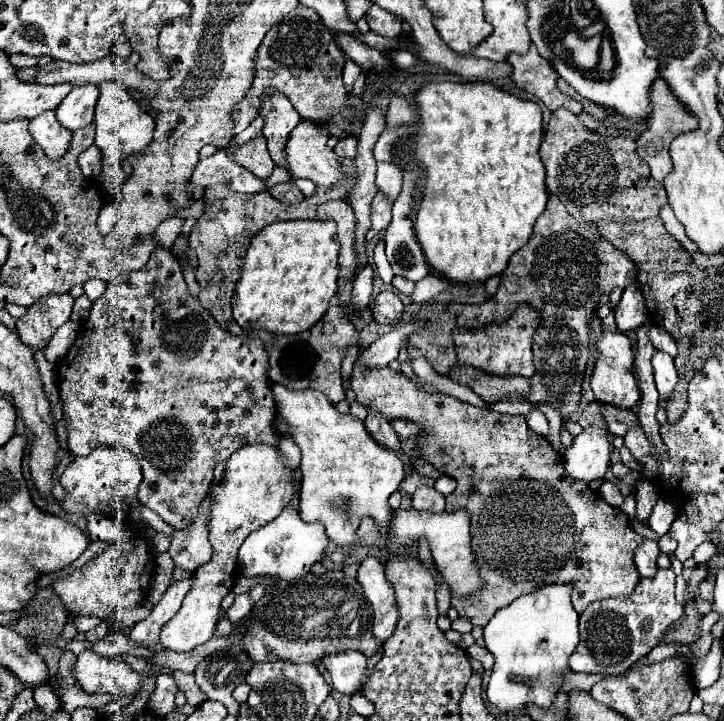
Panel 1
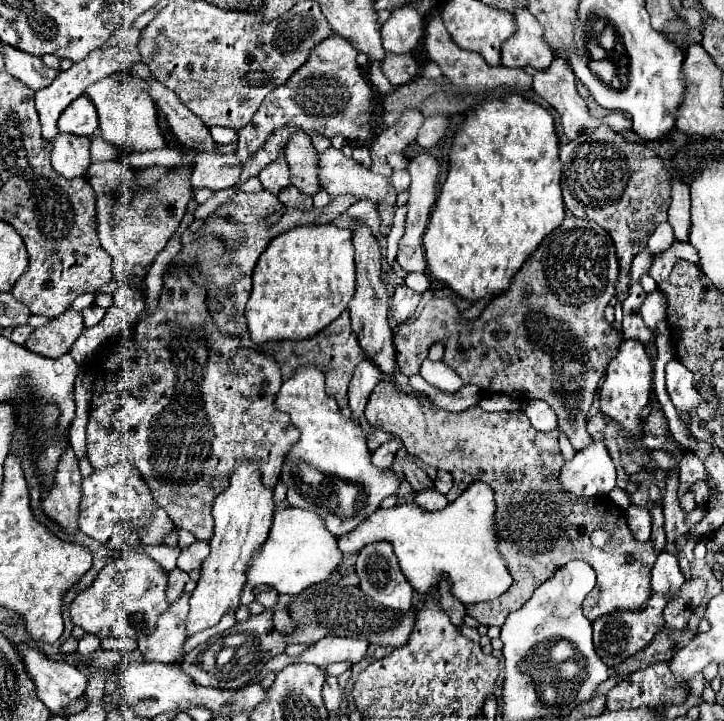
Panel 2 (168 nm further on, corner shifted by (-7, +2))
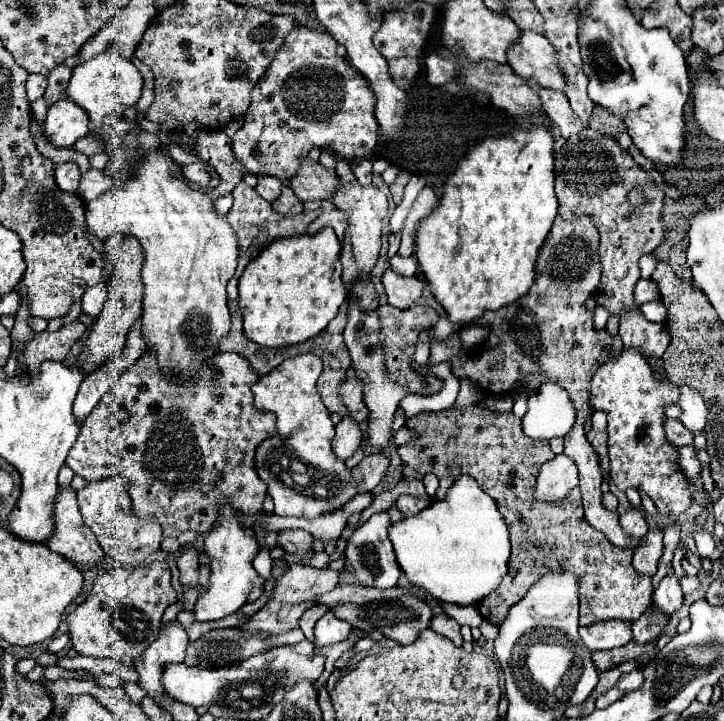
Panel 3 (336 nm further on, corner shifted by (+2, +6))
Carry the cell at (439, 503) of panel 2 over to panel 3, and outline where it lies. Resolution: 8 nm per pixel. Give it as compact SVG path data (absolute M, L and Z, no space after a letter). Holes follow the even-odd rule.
M400 496L396 500L396 506L398 506L398 510L404 516L414 516L416 512L424 510L426 506L430 506L430 502L428 500L422 500L422 498L414 498L414 496Z

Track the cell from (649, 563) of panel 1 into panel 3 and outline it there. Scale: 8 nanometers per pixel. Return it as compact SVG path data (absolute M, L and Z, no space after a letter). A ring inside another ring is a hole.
M668 572L668 576L662 578L658 588L654 590L654 606L658 606L664 614L672 616L684 602L684 594L680 590L680 584L674 576L674 572Z

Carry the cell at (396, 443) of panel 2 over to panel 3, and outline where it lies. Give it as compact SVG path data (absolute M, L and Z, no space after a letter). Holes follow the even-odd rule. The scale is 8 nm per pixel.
M376 452L376 454L370 454L370 456L364 456L364 460L352 468L352 478L356 482L356 490L358 494L360 492L372 492L380 480L386 476L390 468L390 460Z

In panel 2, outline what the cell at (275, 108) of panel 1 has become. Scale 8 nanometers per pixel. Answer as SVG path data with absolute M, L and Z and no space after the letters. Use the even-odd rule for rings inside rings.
M303 130L291 134L283 148L283 156L291 170L291 184L305 194L315 194L319 190L317 182L317 150L311 146L309 136Z

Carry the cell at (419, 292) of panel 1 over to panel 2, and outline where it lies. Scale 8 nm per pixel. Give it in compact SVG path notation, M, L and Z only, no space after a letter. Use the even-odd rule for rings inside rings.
M407 274L405 284L407 284L411 290L415 290L417 294L425 294L425 292L429 290L429 286L431 286L431 282L427 280L425 274Z

